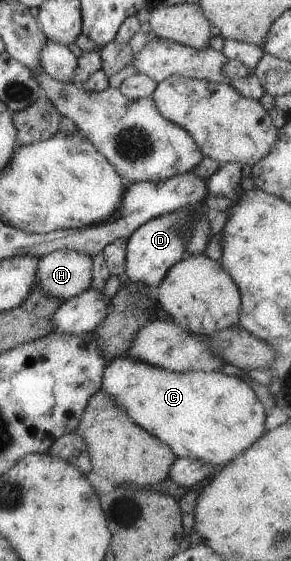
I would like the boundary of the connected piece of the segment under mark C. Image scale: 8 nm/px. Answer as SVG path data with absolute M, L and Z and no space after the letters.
M126 354L106 366L101 391L109 397L112 396L114 402L128 413L134 424L168 445L175 457L196 459L203 465L210 465L212 470L208 473L208 479L211 480L227 463L248 450L266 432L266 410L250 385L246 378L228 376L221 371L170 372L131 359Z

